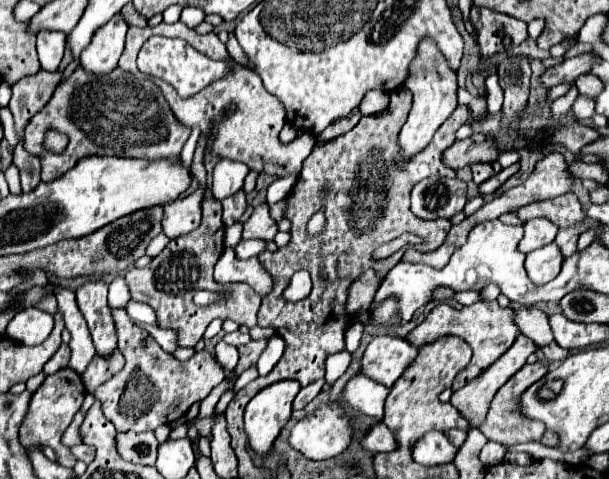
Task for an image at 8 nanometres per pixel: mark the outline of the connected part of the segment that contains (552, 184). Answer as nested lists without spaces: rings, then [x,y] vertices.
[[[554,150],[554,152],[550,152],[548,156],[544,156],[544,158],[538,160],[538,164],[536,164],[536,168],[532,170],[532,174],[530,174],[520,186],[508,190],[508,192],[502,194],[502,196],[496,196],[494,200],[486,202],[476,214],[464,218],[460,224],[454,224],[442,244],[450,242],[450,240],[452,240],[452,242],[456,242],[456,240],[464,240],[464,242],[466,242],[466,236],[468,236],[468,232],[472,230],[472,226],[476,226],[476,224],[480,224],[480,222],[486,222],[486,220],[496,220],[500,214],[504,214],[504,212],[514,212],[514,210],[518,210],[520,206],[526,206],[528,202],[534,202],[534,200],[540,200],[540,198],[546,200],[546,198],[554,198],[554,196],[572,192],[572,186],[574,186],[574,174],[568,170],[568,162],[566,162],[564,154]]]

